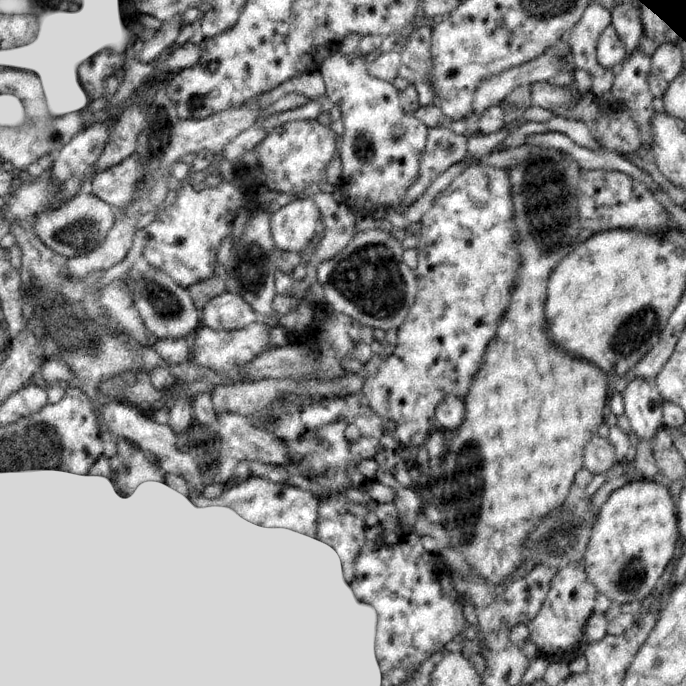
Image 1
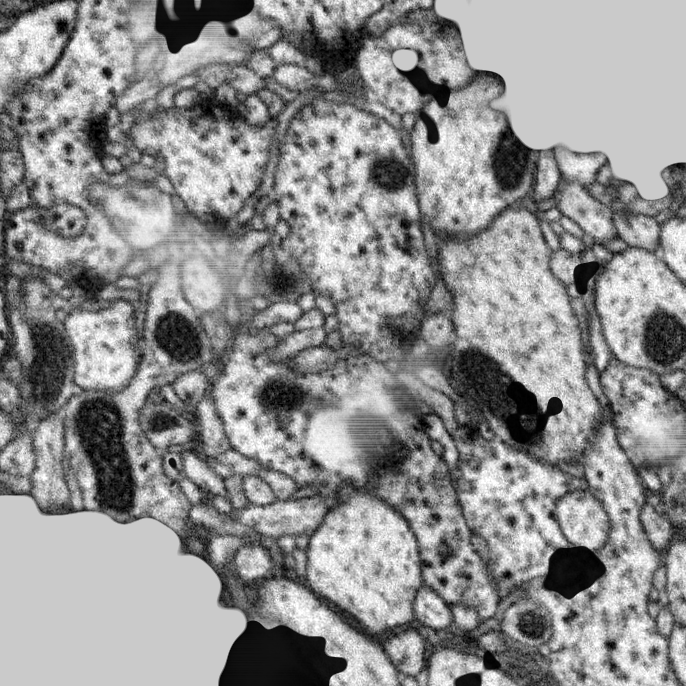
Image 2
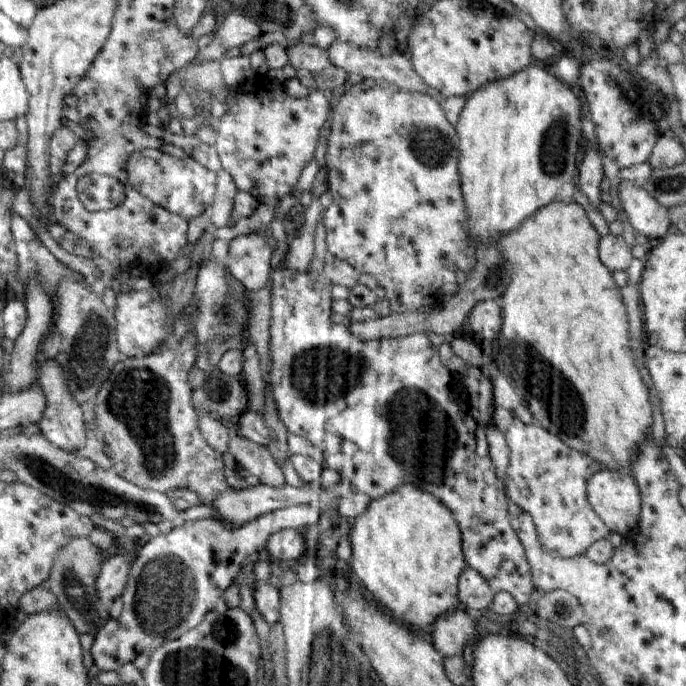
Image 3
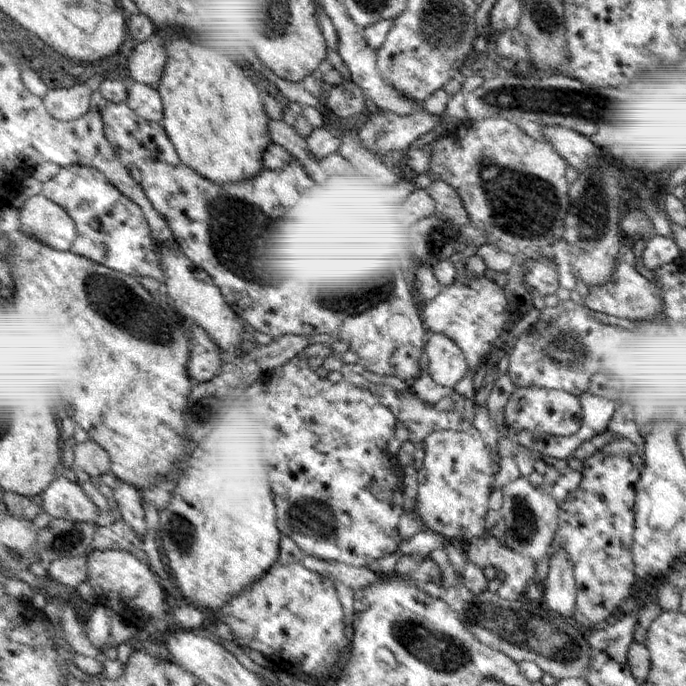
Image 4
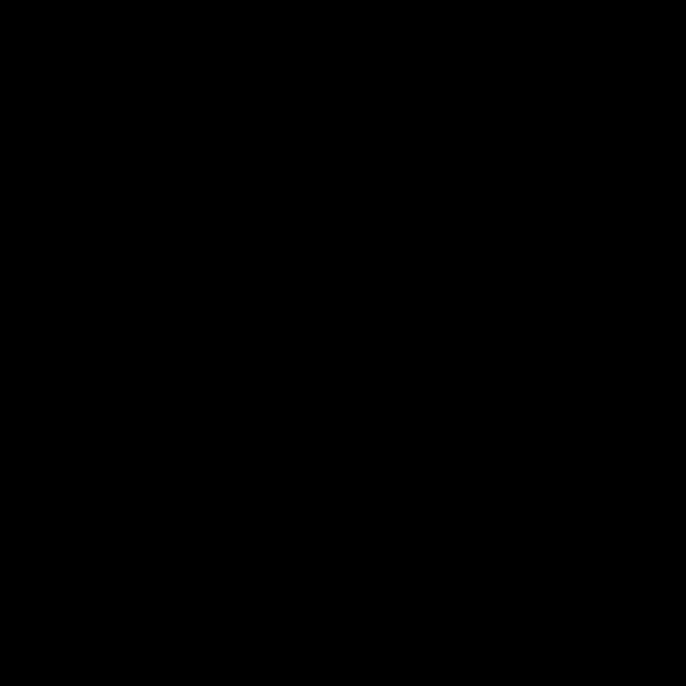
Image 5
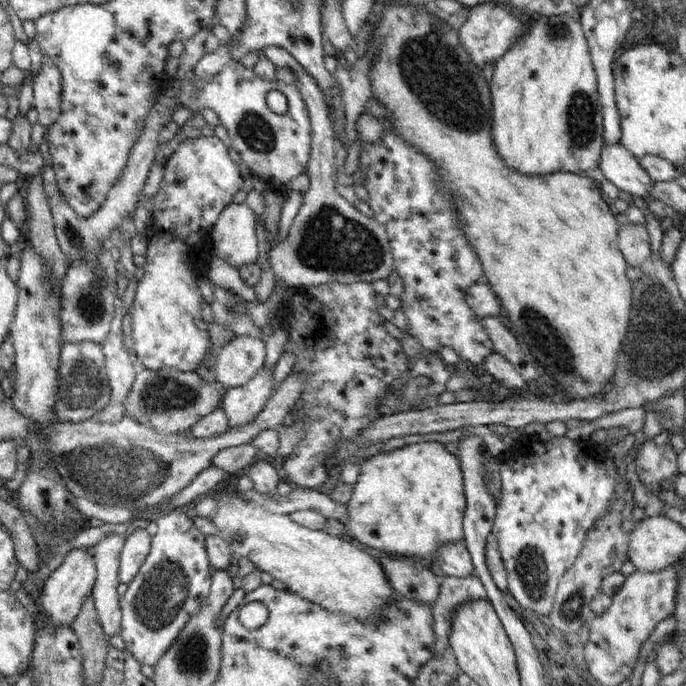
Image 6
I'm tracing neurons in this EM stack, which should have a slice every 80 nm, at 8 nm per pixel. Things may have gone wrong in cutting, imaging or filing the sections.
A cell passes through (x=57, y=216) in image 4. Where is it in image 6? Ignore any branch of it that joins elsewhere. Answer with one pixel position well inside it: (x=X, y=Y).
(x=655, y=544)

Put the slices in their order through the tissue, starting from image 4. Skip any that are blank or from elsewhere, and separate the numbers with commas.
4, 3, 2, 1, 6

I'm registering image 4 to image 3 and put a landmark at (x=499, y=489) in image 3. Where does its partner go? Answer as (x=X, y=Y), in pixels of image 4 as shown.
(x=154, y=210)

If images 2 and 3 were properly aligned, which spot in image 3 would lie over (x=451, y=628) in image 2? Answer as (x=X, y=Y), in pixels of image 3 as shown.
(x=491, y=608)

